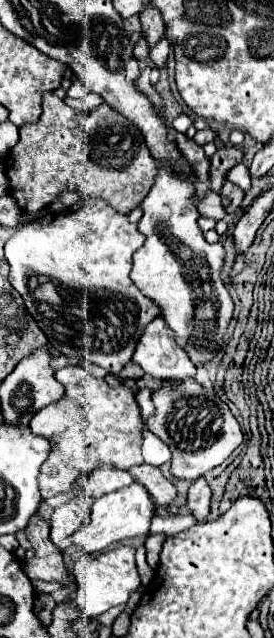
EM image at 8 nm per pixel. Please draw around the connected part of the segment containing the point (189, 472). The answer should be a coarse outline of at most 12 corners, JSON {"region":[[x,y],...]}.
{"region":[[193,377],[151,391],[147,427],[171,473],[199,479],[243,443],[215,389]]}

